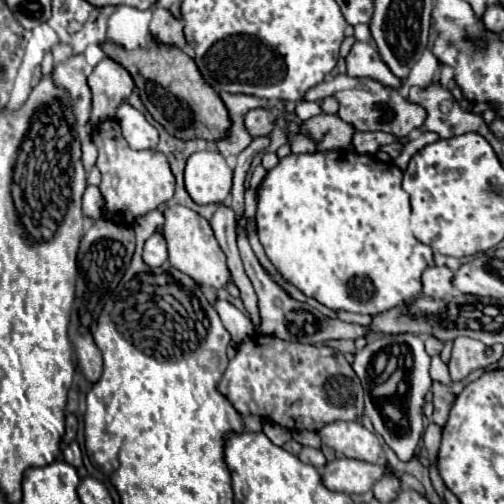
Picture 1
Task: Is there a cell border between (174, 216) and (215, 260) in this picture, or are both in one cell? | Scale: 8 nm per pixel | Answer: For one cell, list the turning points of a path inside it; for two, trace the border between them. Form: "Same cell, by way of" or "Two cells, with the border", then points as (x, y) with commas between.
Same cell, by way of (208, 262)

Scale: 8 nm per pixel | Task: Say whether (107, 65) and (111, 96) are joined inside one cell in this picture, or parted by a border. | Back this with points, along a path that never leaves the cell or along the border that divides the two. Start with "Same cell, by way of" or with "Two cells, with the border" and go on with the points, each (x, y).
Same cell, by way of (112, 81)

